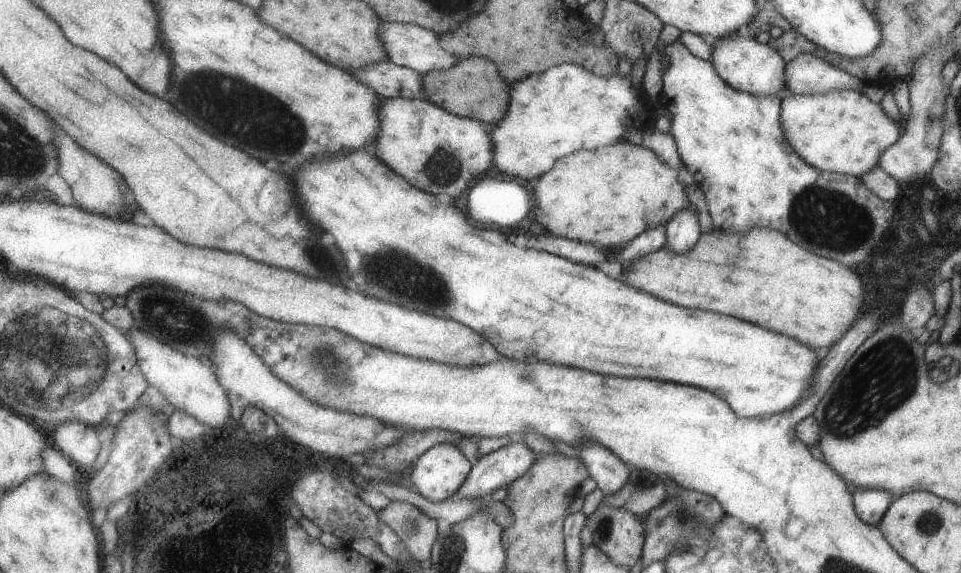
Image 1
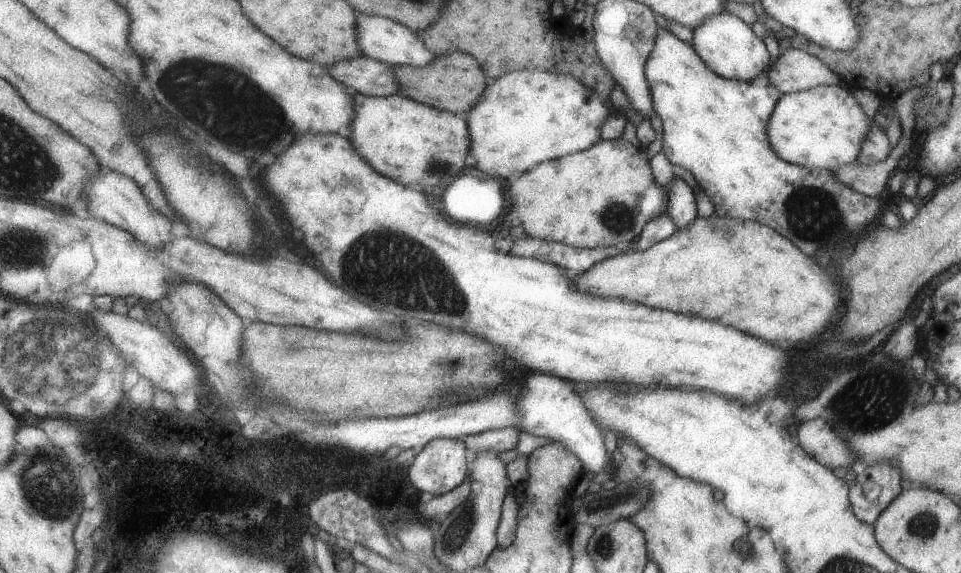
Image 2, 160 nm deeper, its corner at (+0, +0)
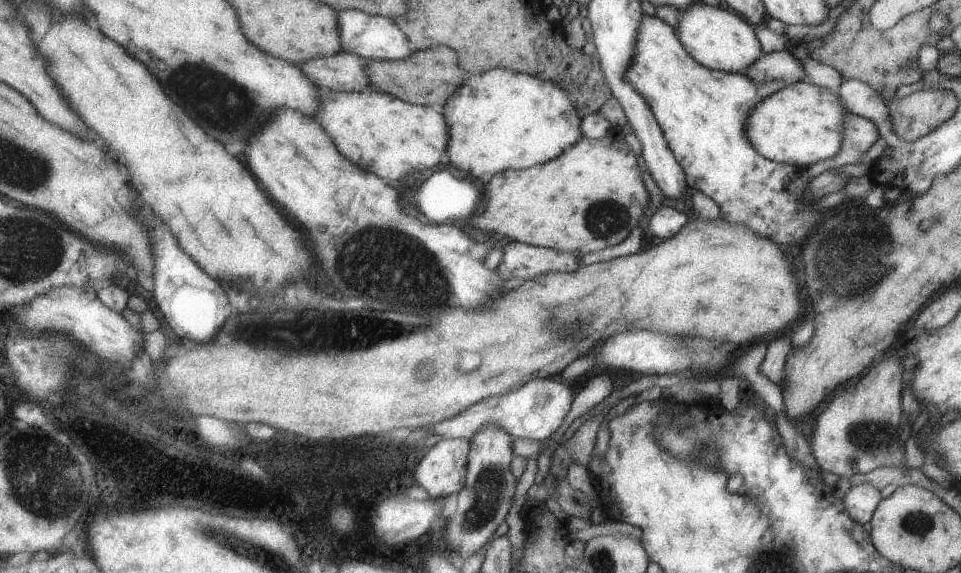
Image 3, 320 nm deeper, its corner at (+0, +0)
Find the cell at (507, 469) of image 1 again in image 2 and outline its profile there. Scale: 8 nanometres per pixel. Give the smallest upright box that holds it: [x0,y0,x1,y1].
[416,478,471,523]

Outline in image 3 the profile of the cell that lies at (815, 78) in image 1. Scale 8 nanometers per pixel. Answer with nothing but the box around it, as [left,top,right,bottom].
[742,48,806,84]

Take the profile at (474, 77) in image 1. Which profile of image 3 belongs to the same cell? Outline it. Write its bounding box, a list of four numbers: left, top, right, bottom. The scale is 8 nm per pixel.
[366,46,467,109]

